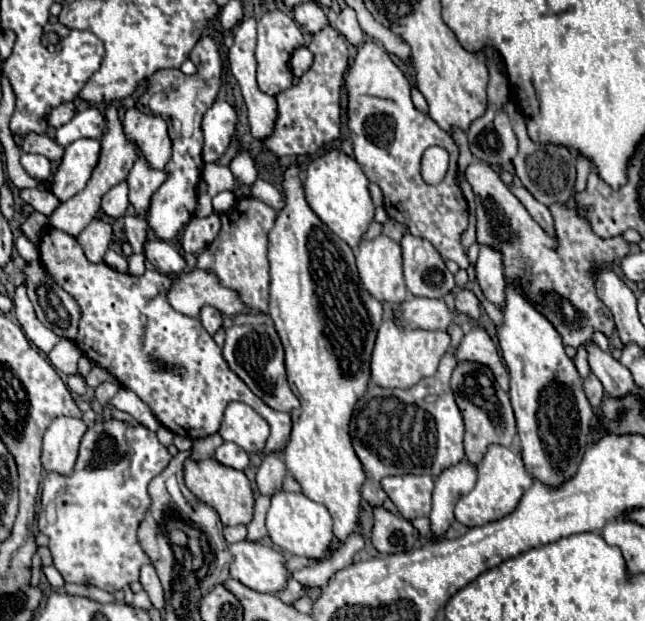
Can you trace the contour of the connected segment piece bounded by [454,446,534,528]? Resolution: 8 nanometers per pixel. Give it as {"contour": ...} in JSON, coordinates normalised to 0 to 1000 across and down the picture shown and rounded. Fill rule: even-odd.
{"contour":[[[760,718],[750,741],[741,747],[741,773],[735,789],[710,805],[704,831],[713,844],[726,850],[775,837],[803,815],[809,795],[825,783],[825,776],[828,770],[816,760],[816,754],[809,754],[809,738],[800,728],[784,718]]]}

